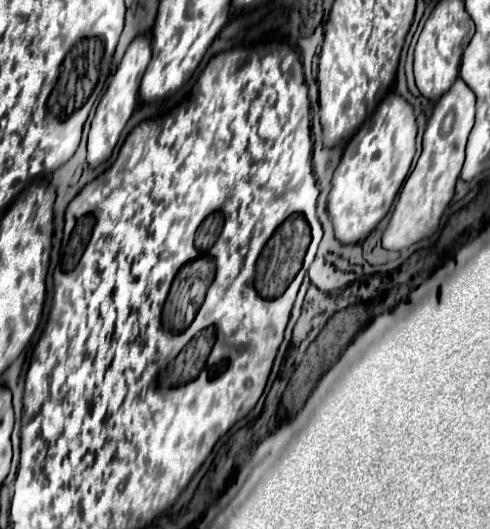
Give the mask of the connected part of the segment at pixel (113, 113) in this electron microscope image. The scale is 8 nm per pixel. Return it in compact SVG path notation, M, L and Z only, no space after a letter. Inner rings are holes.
M137 36L131 46L127 48L115 76L109 82L107 92L103 94L97 110L95 110L95 118L91 122L91 132L89 132L89 142L87 142L87 162L91 168L97 168L99 164L107 162L113 154L113 148L119 142L119 136L127 124L127 120L131 118L131 114L137 108L137 96L139 96L139 84L143 78L143 72L147 68L151 60L151 38L149 36Z

